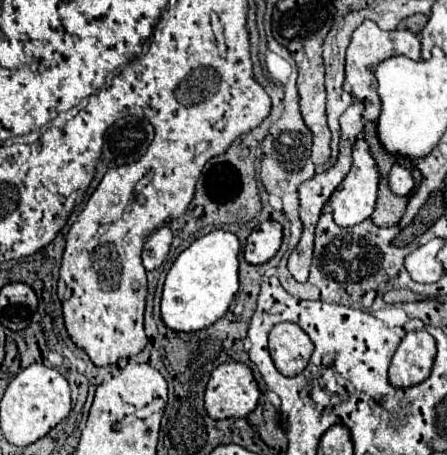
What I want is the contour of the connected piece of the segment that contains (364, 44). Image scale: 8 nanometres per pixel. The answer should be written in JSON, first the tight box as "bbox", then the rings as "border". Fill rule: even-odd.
{"bbox":[344,21,420,121],"border":[[[364,21],[354,33],[352,33],[352,41],[346,49],[346,79],[344,79],[344,91],[350,93],[352,97],[360,99],[366,109],[364,109],[364,119],[366,121],[376,121],[378,119],[378,109],[380,109],[380,101],[378,101],[378,93],[376,93],[376,81],[374,75],[370,73],[370,65],[376,65],[378,61],[384,61],[386,57],[392,55],[406,55],[414,61],[420,59],[420,41],[414,33],[410,31],[382,31],[374,21]]]}

